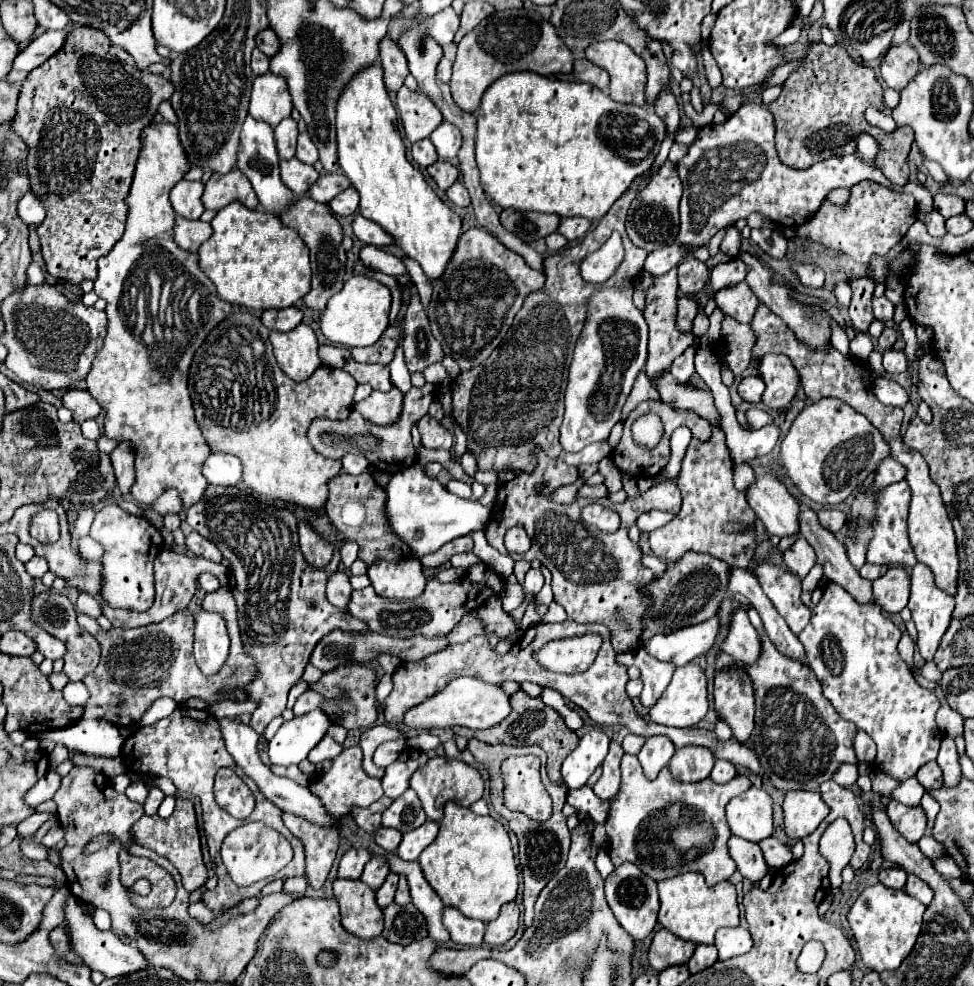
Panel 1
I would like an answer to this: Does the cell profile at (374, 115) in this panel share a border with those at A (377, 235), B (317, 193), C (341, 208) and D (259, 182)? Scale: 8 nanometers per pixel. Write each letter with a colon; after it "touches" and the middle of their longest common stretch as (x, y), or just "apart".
A: touches (377, 225)
B: touches (346, 177)
C: touches (359, 196)
D: apart

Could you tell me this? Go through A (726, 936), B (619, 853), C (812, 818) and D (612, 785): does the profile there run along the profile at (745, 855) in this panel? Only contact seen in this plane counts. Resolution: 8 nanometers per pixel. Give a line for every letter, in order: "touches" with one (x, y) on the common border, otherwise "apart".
A: apart
B: touches (728, 852)
C: apart
D: apart

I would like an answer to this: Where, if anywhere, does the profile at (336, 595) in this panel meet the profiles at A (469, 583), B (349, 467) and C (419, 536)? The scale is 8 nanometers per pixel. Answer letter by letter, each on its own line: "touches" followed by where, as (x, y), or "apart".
A: touches (349, 600)
B: apart
C: apart

